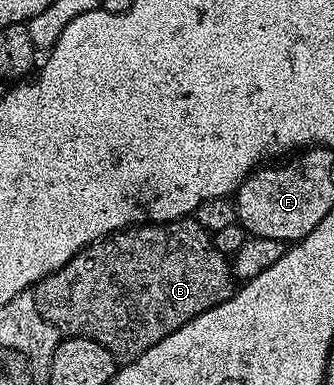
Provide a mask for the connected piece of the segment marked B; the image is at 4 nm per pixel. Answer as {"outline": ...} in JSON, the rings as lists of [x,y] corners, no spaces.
{"outline":[[[183,217],[174,219],[170,223],[144,223],[127,227],[124,231],[115,231],[112,235],[106,235],[104,238],[98,239],[92,245],[85,247],[80,253],[76,253],[63,267],[56,269],[48,277],[40,280],[33,288],[32,294],[36,301],[36,309],[40,309],[42,316],[63,336],[73,337],[79,335],[85,339],[96,341],[113,353],[115,360],[130,363],[136,357],[148,353],[148,349],[152,349],[152,345],[164,341],[164,337],[168,337],[168,333],[176,333],[176,329],[188,325],[188,321],[192,321],[200,313],[223,303],[234,294],[235,290],[236,280],[231,260],[222,255],[220,249],[216,249],[211,232],[204,230],[192,217]]]}

